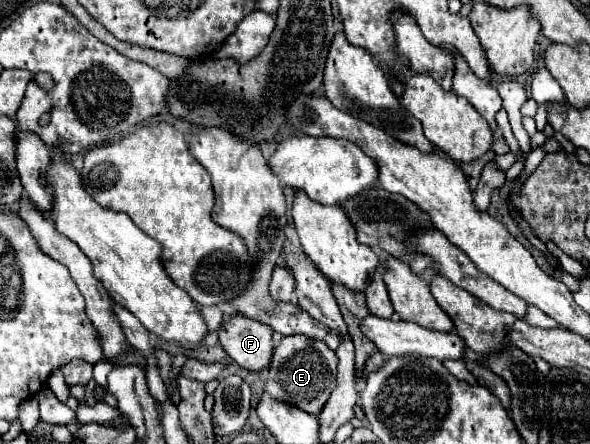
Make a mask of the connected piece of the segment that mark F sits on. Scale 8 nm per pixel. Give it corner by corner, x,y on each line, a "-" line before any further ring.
232,315
220,329
220,345
240,367
248,371
266,371
274,353
272,329
260,321

